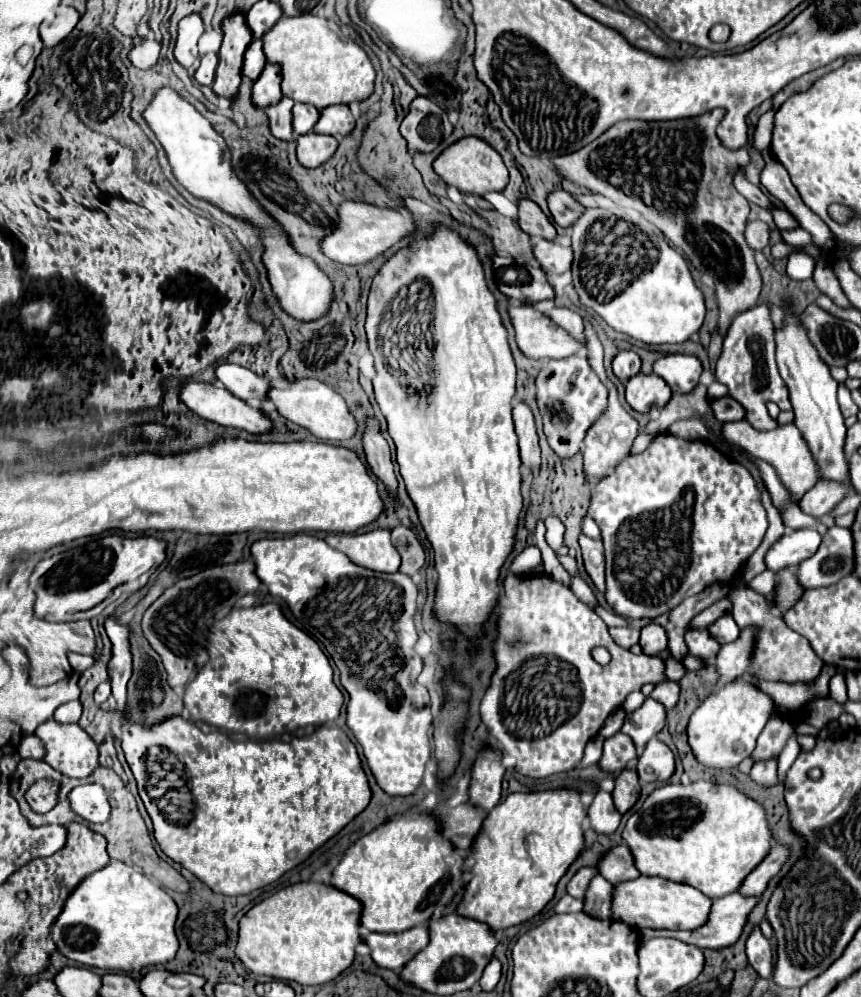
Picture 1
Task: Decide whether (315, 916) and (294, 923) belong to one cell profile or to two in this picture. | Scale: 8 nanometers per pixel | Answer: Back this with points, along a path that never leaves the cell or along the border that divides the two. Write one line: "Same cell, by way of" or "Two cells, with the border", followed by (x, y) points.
Same cell, by way of (296, 919)

